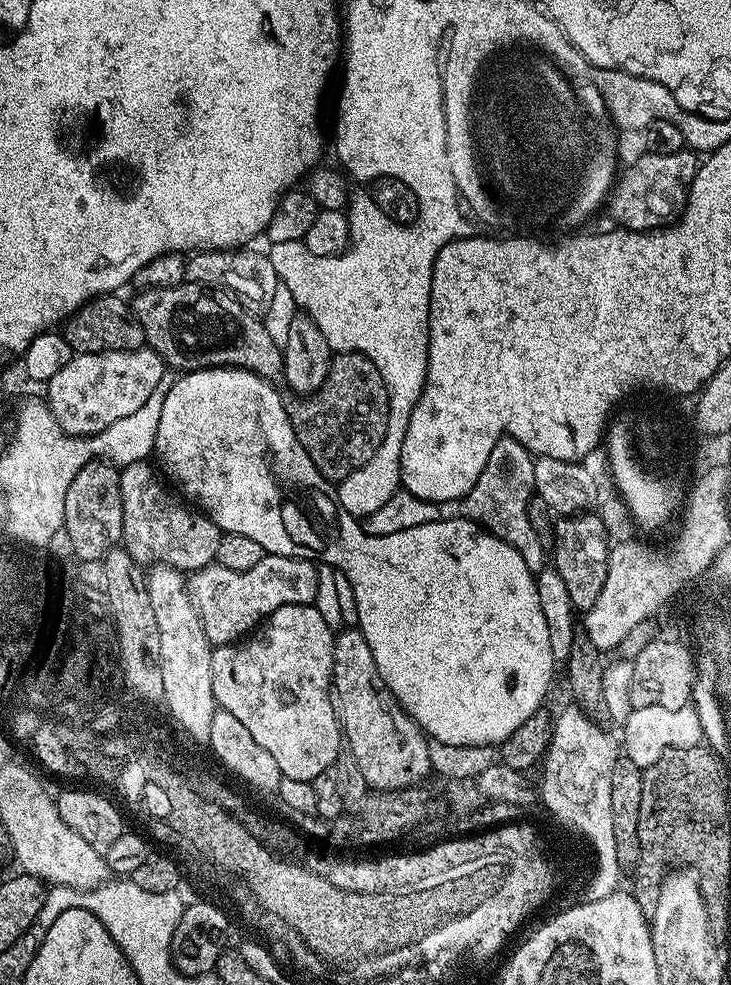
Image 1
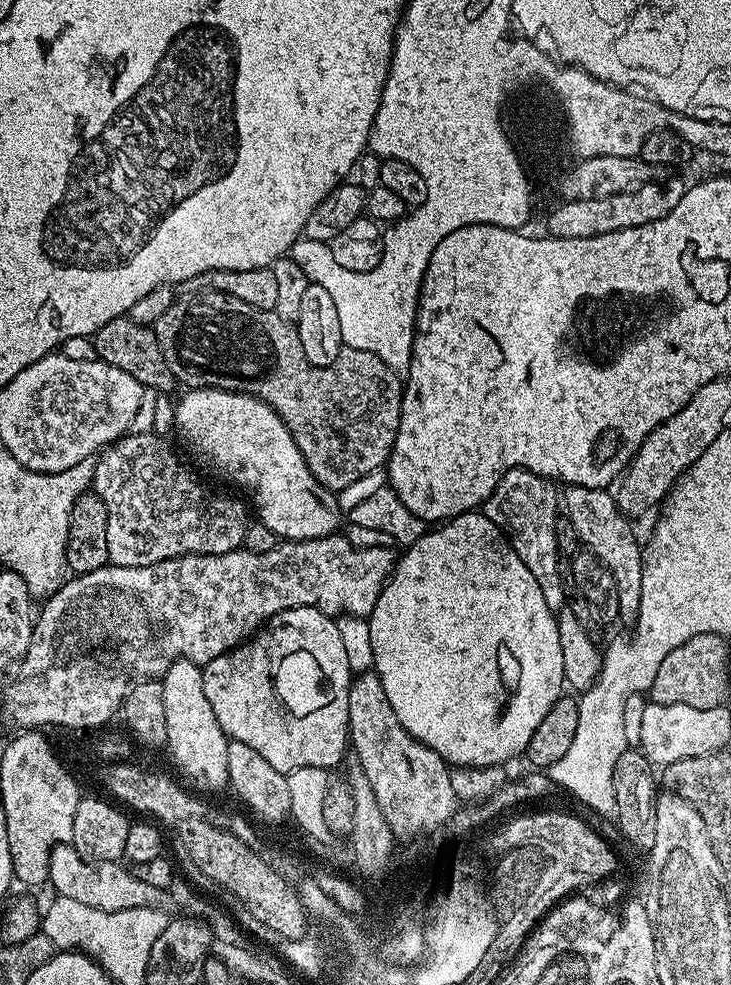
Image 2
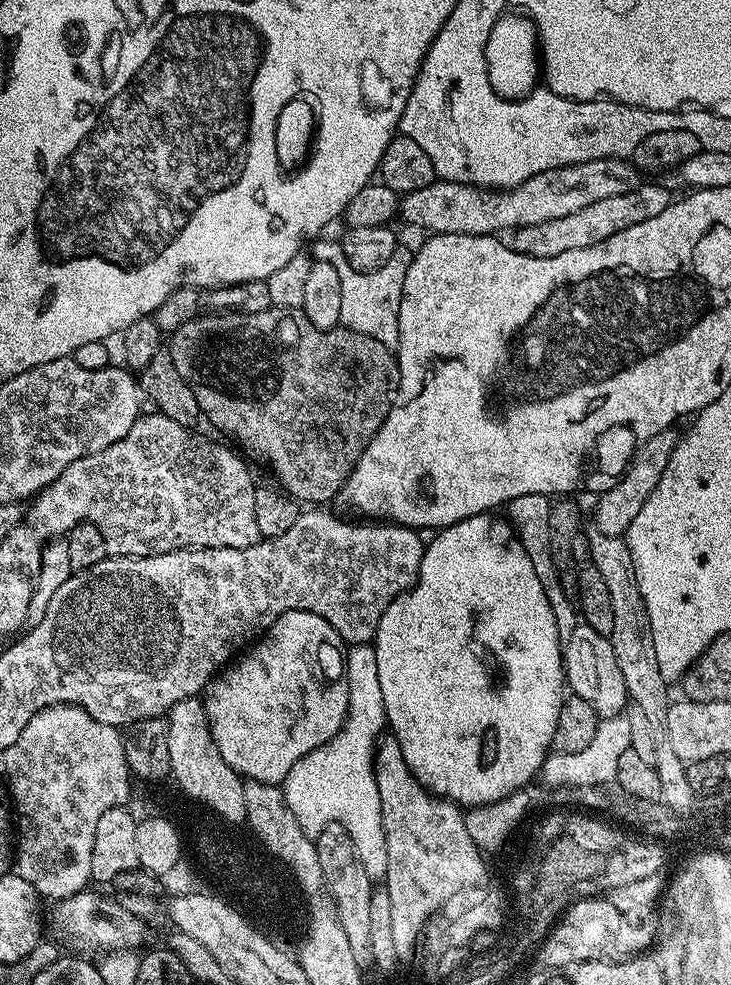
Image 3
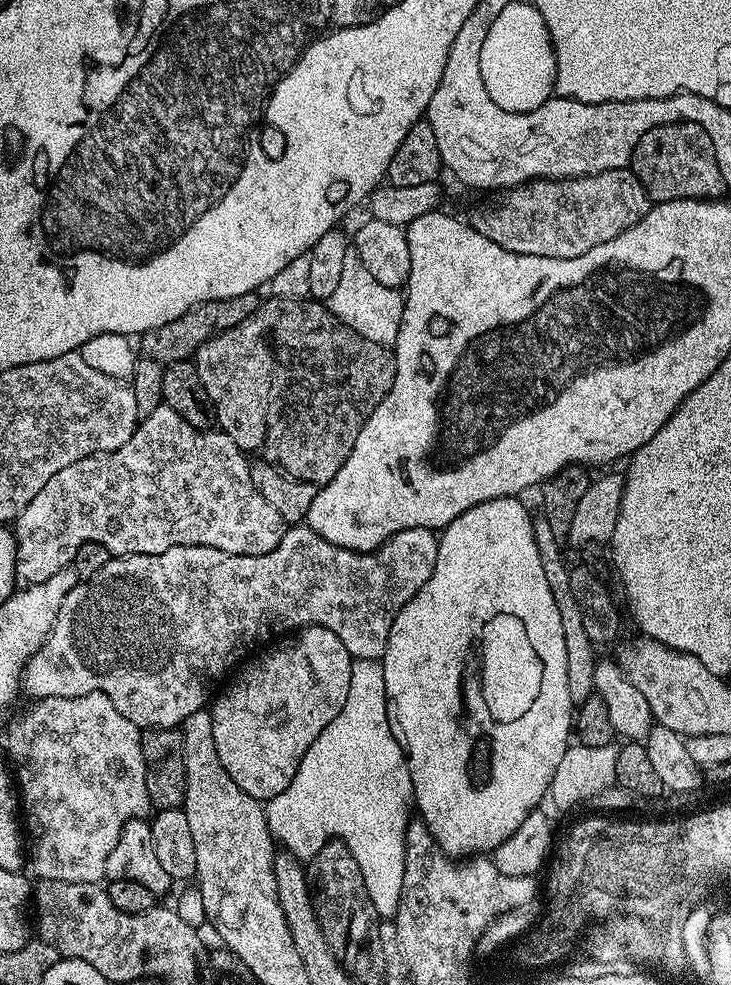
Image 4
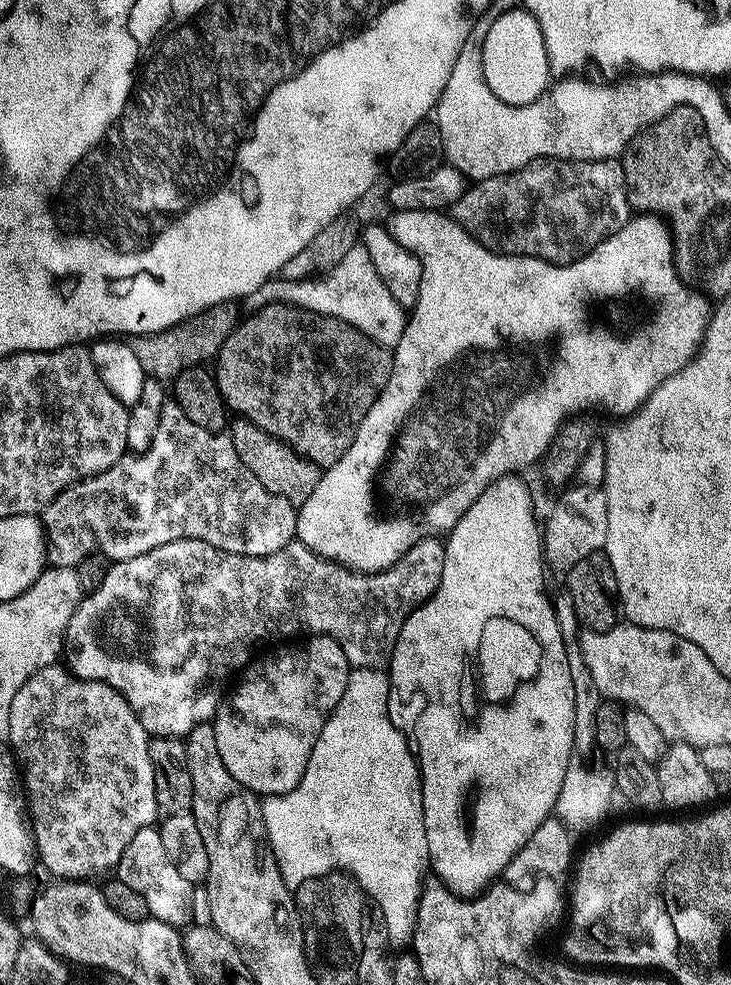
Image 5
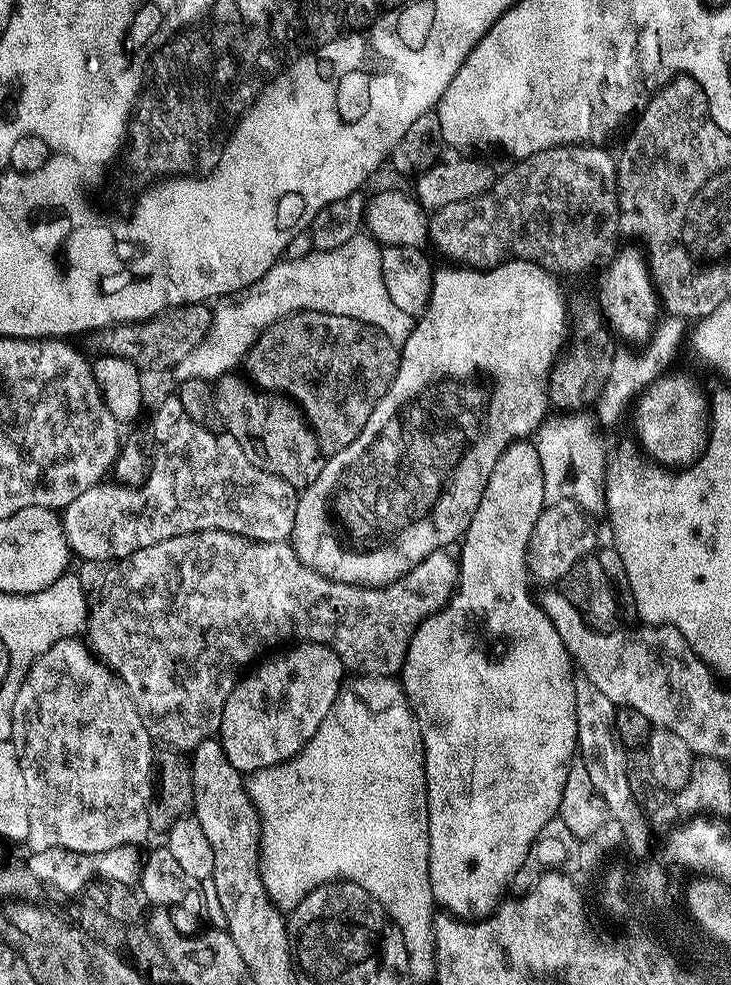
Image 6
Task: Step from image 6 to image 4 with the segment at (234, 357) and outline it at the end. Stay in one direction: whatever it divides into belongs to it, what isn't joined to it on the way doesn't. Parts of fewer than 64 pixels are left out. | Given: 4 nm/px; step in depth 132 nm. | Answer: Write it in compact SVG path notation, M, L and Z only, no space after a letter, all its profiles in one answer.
M349 254L346 258L346 266L342 266L342 279L327 300L326 307L343 324L350 326L350 330L362 334L362 338L370 338L370 342L378 342L383 348L395 345L404 309L401 289L382 286L382 282L377 282L370 275L370 270L362 266L356 255Z

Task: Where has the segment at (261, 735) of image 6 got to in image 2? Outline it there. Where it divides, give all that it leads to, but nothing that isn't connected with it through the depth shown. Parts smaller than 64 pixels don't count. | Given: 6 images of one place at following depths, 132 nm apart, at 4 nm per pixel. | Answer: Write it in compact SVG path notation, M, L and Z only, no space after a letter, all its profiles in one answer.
M291 608L274 614L255 636L202 668L202 690L206 690L210 710L214 710L224 735L229 741L246 742L274 770L285 774L303 768L332 770L345 759L350 748L348 688L353 679L336 620L316 608Z

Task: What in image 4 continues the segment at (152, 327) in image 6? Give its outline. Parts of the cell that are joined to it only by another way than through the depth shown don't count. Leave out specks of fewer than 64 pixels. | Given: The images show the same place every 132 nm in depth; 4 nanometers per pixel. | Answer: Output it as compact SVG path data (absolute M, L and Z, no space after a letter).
M259 291L238 294L234 298L222 298L221 300L211 300L205 304L194 306L186 310L174 322L166 322L166 326L154 326L154 330L143 333L138 340L138 348L145 357L153 359L162 365L192 360L200 347L208 341L211 336L216 336L219 332L230 330L238 326L238 322L246 322L254 310L258 310L262 303L262 296Z

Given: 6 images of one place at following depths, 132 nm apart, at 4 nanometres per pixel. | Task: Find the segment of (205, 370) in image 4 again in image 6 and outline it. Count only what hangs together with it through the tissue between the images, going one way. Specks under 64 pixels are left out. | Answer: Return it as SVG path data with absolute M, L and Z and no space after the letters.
M293 312L281 315L265 330L252 345L246 368L247 364L257 389L291 394L297 401L308 399L307 419L336 446L343 446L362 434L374 406L390 390L398 374L400 348L374 326L354 318Z

